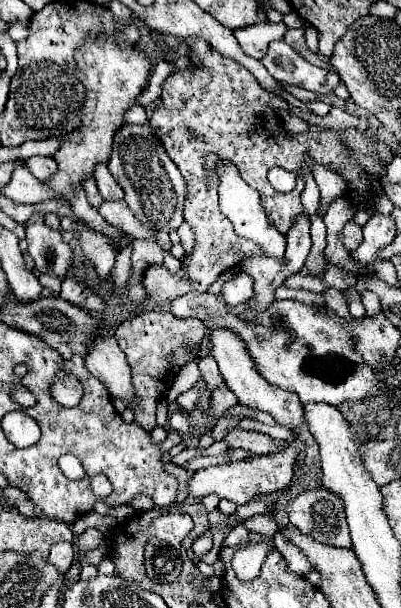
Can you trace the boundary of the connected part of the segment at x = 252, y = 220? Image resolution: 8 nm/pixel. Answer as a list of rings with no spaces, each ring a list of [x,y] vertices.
[[[226,161],[226,163],[222,163],[222,169],[218,169],[218,171],[220,171],[220,187],[218,187],[218,193],[220,193],[220,209],[232,221],[234,231],[240,237],[246,237],[246,239],[256,241],[264,249],[266,255],[270,255],[270,257],[282,257],[286,239],[266,219],[266,213],[264,213],[264,209],[260,205],[258,191],[254,191],[246,181],[242,181],[242,177],[238,177],[238,169],[236,169],[234,163],[228,163]]]

